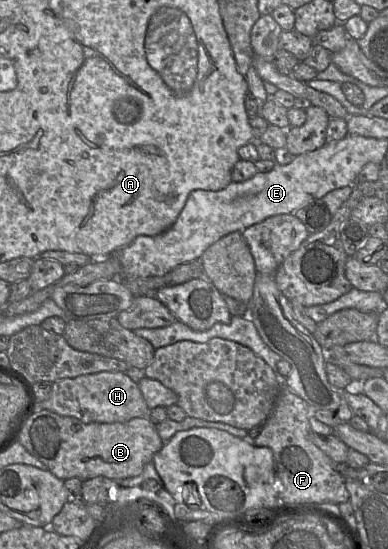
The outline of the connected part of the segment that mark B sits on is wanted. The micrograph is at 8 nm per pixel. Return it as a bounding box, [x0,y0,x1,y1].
[17,408,164,481]

